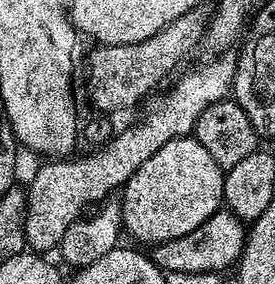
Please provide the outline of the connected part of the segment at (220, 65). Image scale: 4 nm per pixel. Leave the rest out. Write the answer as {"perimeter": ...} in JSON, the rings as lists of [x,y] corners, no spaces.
{"perimeter":[[[227,53],[212,59],[215,60],[208,67],[195,67],[188,75],[180,74],[167,95],[156,94],[146,104],[148,107],[143,115],[143,123],[135,123],[124,131],[122,128],[102,149],[92,150],[95,151],[92,155],[85,155],[81,159],[59,157],[44,162],[47,164],[32,177],[31,188],[27,187],[25,191],[26,246],[32,252],[54,252],[61,237],[65,237],[65,229],[80,219],[90,203],[102,204],[110,191],[118,192],[127,184],[129,177],[133,177],[133,173],[137,173],[137,169],[141,169],[141,165],[145,165],[145,161],[149,161],[149,157],[161,149],[161,145],[174,139],[188,138],[195,130],[197,117],[201,117],[209,105],[232,94],[236,56]]]}

